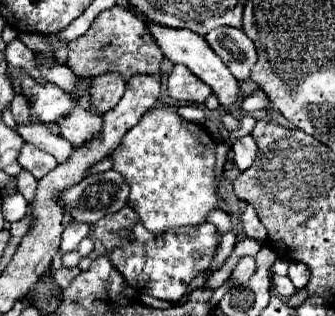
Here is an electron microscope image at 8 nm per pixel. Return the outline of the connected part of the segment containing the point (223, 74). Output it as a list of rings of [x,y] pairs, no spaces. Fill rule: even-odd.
[[[147,23],[147,29],[155,37],[155,41],[161,47],[165,59],[169,59],[173,65],[185,65],[185,67],[189,67],[201,81],[205,81],[213,89],[213,93],[219,97],[219,103],[223,107],[227,107],[229,111],[237,109],[237,101],[239,101],[239,95],[241,95],[237,79],[221,63],[221,59],[211,51],[211,47],[207,45],[205,37],[201,37],[201,35],[189,31],[189,29],[173,29],[173,27],[157,25],[157,23]]]

